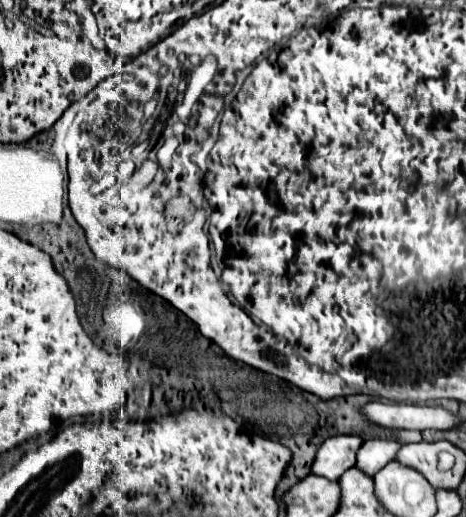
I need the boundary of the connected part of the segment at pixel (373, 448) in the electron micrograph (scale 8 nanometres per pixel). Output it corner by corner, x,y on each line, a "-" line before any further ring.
366,440
356,454
356,468
366,476
374,476
382,466
394,460
400,442
396,440

